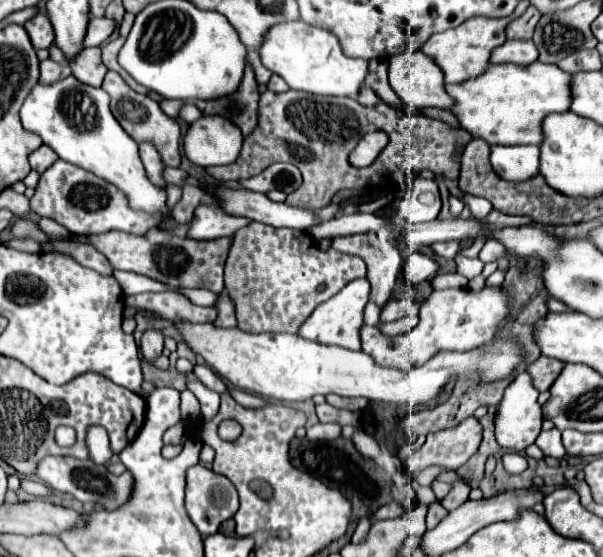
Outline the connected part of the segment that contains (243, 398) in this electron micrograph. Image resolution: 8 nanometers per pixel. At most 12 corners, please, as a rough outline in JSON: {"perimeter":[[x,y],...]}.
{"perimeter":[[229,389],[238,404],[246,408],[261,408],[260,398],[241,390]]}

